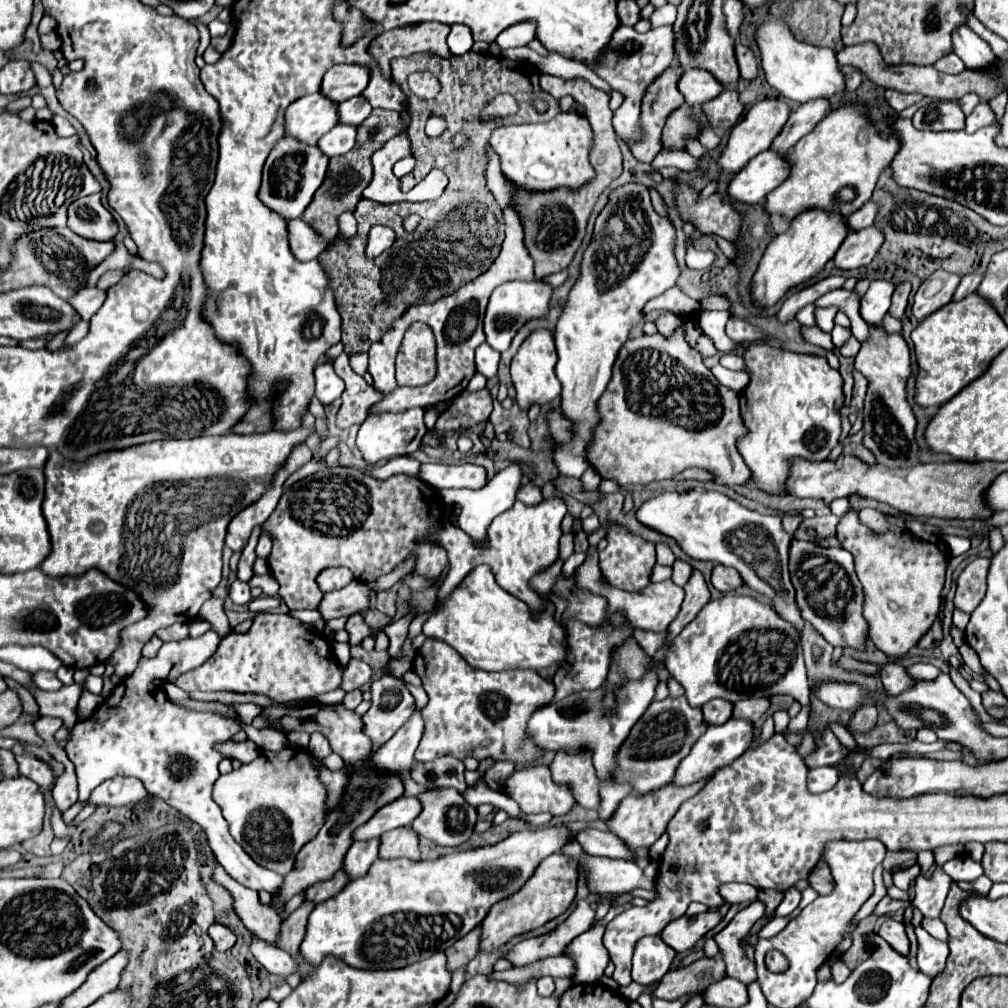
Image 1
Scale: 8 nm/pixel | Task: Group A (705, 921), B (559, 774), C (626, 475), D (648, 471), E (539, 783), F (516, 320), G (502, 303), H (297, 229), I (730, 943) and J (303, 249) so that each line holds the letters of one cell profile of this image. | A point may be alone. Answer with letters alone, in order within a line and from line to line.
A
B
C D
E
F G
H J
I

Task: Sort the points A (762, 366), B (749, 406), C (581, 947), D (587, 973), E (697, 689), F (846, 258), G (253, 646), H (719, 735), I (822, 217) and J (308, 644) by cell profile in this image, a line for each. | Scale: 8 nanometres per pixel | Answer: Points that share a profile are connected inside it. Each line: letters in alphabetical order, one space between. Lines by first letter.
A B
C D
E
F
G J
H
I

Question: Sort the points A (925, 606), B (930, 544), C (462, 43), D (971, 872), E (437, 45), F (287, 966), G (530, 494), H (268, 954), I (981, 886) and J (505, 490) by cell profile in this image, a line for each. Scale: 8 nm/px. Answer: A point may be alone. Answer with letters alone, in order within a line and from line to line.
A B
C
D
E
F H
G
I
J

